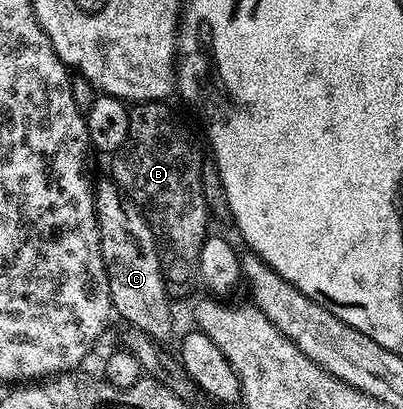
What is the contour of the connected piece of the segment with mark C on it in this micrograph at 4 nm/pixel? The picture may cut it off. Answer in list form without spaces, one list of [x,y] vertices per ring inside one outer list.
[[[106,180],[106,182],[99,182],[96,185],[94,193],[94,202],[96,204],[97,212],[97,226],[100,228],[101,236],[101,255],[104,258],[104,266],[107,268],[108,274],[108,288],[109,295],[112,298],[113,310],[114,313],[120,318],[120,316],[127,322],[126,325],[129,325],[132,329],[141,330],[147,334],[154,341],[166,341],[166,337],[173,330],[173,318],[171,316],[171,306],[169,304],[169,298],[167,293],[169,293],[168,287],[165,284],[165,280],[161,272],[161,261],[158,260],[157,244],[154,240],[153,233],[150,230],[150,226],[146,224],[145,218],[142,216],[140,210],[129,198],[122,194],[121,190],[118,189],[115,182],[111,180]]]

